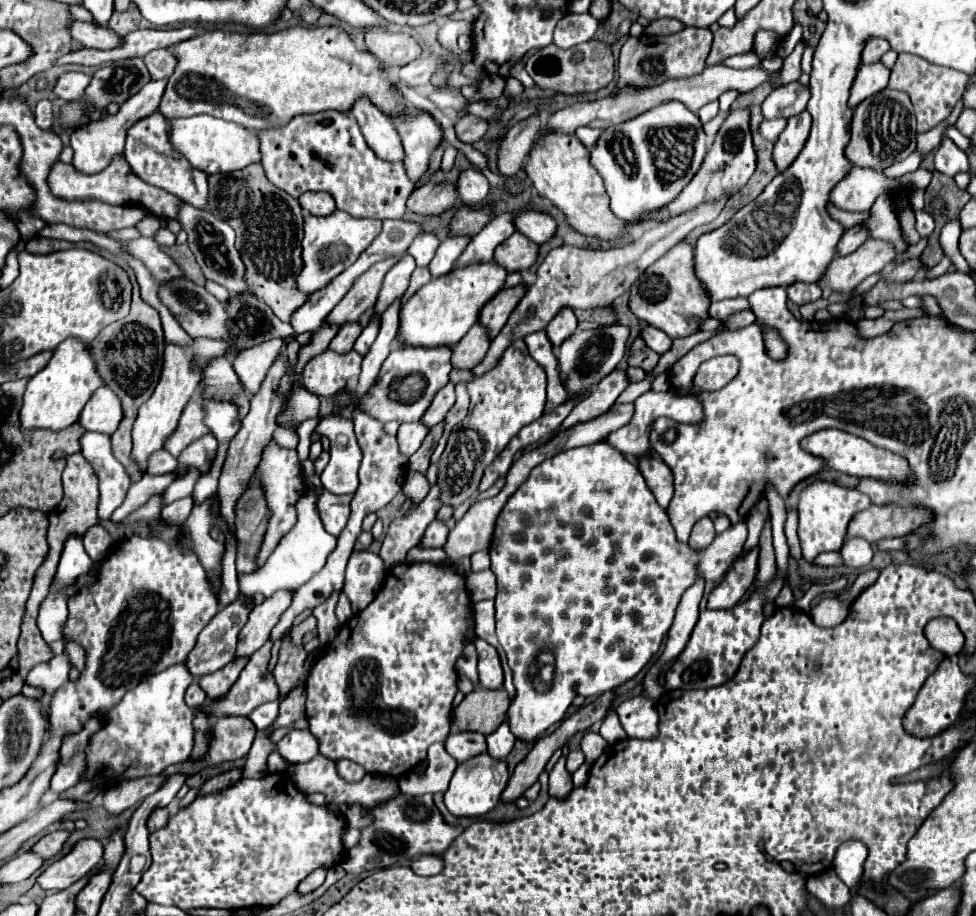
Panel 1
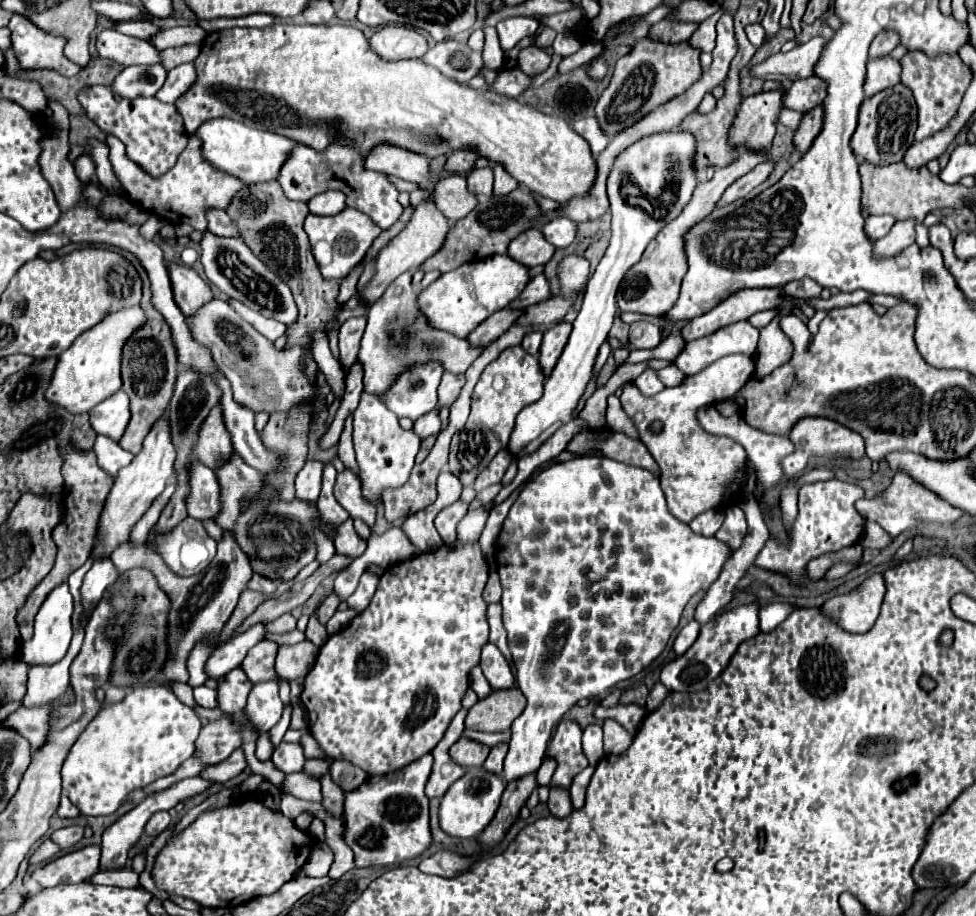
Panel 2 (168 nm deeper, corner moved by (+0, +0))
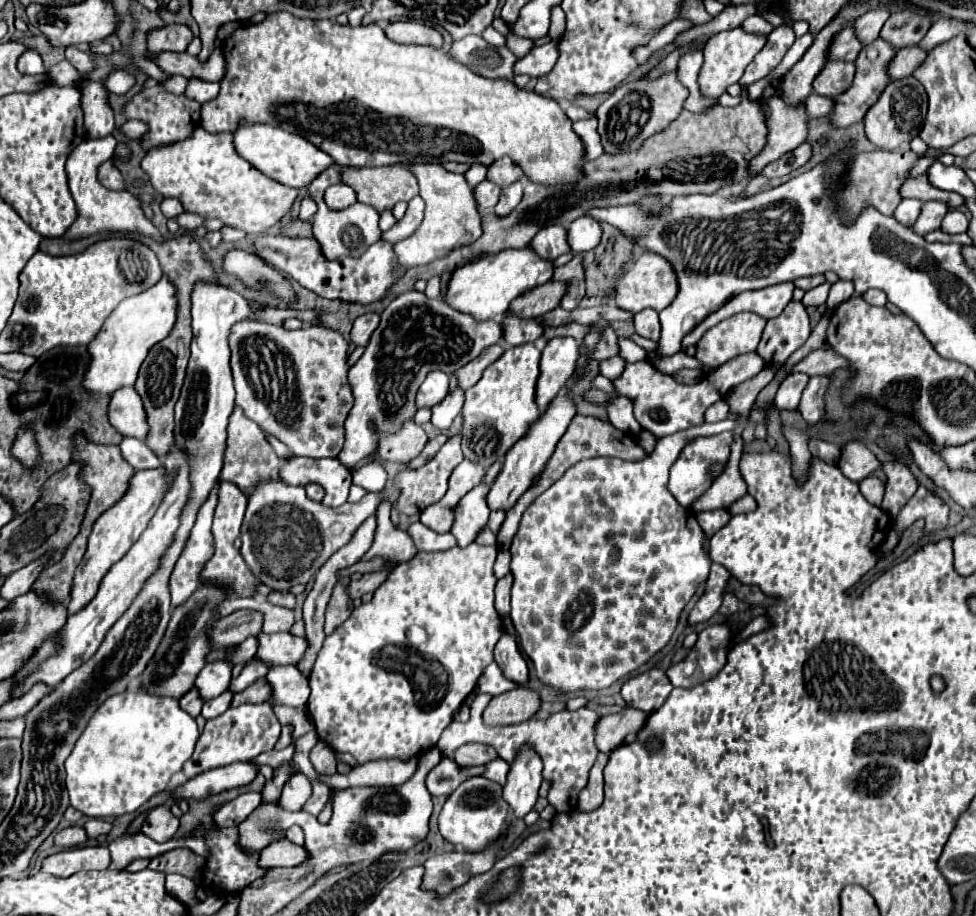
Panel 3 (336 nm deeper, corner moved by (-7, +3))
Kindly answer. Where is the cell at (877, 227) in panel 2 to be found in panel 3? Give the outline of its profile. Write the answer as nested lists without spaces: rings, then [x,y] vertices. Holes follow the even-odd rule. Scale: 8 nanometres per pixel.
[[[902,199],[900,205],[898,205],[896,211],[894,211],[894,217],[896,217],[896,221],[900,221],[902,225],[910,227],[910,225],[914,225],[914,221],[918,219],[918,209],[920,209],[920,207],[922,207],[922,201],[918,201],[918,199]]]

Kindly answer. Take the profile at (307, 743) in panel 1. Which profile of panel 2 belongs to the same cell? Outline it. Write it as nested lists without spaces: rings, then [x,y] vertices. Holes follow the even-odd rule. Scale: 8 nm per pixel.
[[[281,742],[273,756],[271,756],[271,762],[277,770],[285,772],[285,774],[291,774],[291,772],[301,772],[303,770],[303,764],[305,764],[305,756],[303,756],[303,748],[299,744],[287,744],[287,742]]]

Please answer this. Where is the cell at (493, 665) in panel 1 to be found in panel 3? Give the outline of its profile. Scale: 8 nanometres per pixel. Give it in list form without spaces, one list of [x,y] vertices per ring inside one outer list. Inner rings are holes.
[[[504,633],[500,637],[500,641],[494,647],[494,661],[500,667],[500,671],[504,673],[506,679],[518,683],[518,685],[526,685],[528,683],[528,665],[522,657],[522,653],[518,651],[516,639],[510,637],[508,633]]]

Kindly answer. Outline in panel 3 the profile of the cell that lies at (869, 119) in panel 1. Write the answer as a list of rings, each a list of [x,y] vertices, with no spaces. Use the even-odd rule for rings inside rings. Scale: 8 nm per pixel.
[[[904,77],[898,81],[890,81],[878,101],[868,109],[864,115],[864,125],[866,125],[866,137],[878,147],[886,151],[894,151],[906,143],[910,143],[922,129],[924,119],[926,119],[926,107],[928,107],[928,97],[922,87],[922,83],[914,77]]]

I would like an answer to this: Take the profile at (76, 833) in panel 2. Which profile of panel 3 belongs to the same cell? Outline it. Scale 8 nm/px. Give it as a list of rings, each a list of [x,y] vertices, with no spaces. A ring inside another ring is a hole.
[[[88,819],[84,823],[84,831],[88,835],[88,839],[96,839],[102,833],[108,833],[112,829],[112,823],[106,819]]]

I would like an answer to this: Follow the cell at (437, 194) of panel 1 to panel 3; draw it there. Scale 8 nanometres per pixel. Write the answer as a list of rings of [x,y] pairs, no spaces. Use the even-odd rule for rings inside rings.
[[[490,181],[478,183],[472,191],[474,191],[474,199],[476,199],[476,203],[478,203],[478,211],[480,211],[480,213],[494,209],[494,205],[498,203],[500,187],[496,187],[496,185],[490,183]]]

